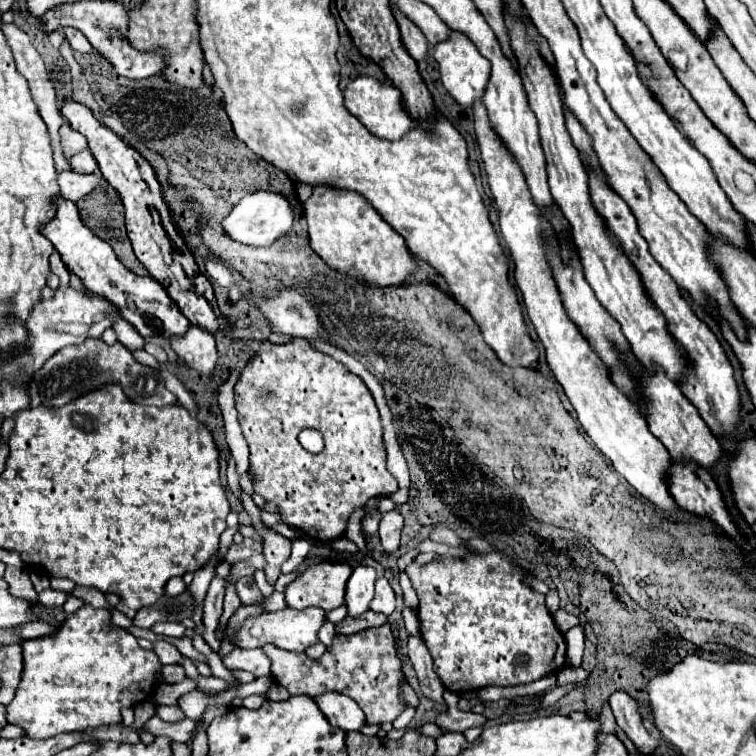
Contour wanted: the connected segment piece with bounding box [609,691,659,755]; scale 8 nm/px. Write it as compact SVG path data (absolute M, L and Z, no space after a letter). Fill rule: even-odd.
M615 691L609 697L609 705L613 709L617 725L627 733L627 737L633 741L637 751L641 755L653 755L655 749L659 747L659 741L653 741L653 737L641 725L641 715L637 711L635 699L625 691Z

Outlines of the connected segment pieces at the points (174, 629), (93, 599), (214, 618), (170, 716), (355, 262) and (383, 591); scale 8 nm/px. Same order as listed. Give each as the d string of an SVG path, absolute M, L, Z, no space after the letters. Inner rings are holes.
M174 622L174 624L161 624L153 626L152 631L156 634L162 634L169 637L181 637L185 632L185 627L180 622Z
M77 586L71 595L82 599L91 607L109 607L109 603L105 601L105 595L101 591L95 591L93 587Z
M215 577L209 585L207 597L203 601L203 639L205 643L211 647L213 653L219 653L221 649L221 639L215 637L215 629L219 627L219 617L223 613L223 589L225 589L225 581L221 577Z
M159 705L159 717L163 721L179 721L179 719L183 719L183 711L177 705L173 705L173 707Z
M317 185L313 187L311 197L303 203L303 213L309 225L311 249L339 273L357 277L369 285L391 287L405 283L407 275L417 269L405 241L377 213L377 209L355 191Z
M379 577L375 581L375 597L369 603L369 609L375 613L383 613L383 615L391 615L395 609L395 593L389 585L389 581L385 577Z

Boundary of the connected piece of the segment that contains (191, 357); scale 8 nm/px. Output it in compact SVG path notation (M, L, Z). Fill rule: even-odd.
M191 325L185 335L171 337L171 349L177 357L201 375L211 375L217 361L215 337L203 327Z

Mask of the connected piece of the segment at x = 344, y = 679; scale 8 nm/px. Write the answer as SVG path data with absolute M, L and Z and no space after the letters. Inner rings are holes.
M387 623L355 635L335 635L333 643L319 659L311 659L305 653L283 651L271 645L263 645L261 649L271 659L273 679L285 687L289 695L313 697L321 695L323 691L345 693L363 709L367 725L391 723L405 709L399 697L399 681L403 679L401 661L395 653L395 641Z

